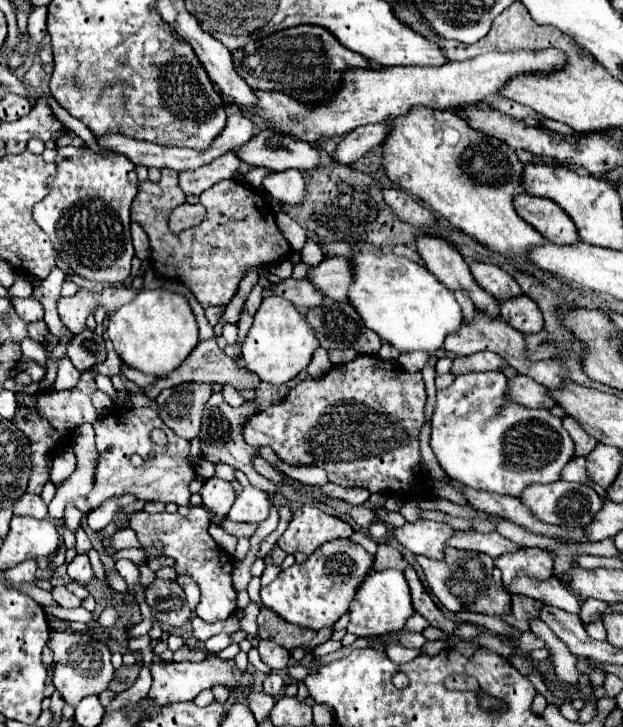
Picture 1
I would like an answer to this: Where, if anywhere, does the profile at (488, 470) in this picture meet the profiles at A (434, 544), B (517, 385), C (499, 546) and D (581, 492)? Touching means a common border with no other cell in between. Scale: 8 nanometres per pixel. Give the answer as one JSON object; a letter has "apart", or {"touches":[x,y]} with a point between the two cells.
{"A":"apart","B":{"touches":[518,403]},"C":"apart","D":{"touches":[536,483]}}

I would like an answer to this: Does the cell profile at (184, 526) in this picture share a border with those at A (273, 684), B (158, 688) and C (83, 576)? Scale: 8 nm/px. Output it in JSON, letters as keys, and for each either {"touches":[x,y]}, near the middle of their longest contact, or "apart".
{"A":"apart","B":"apart","C":"apart"}

